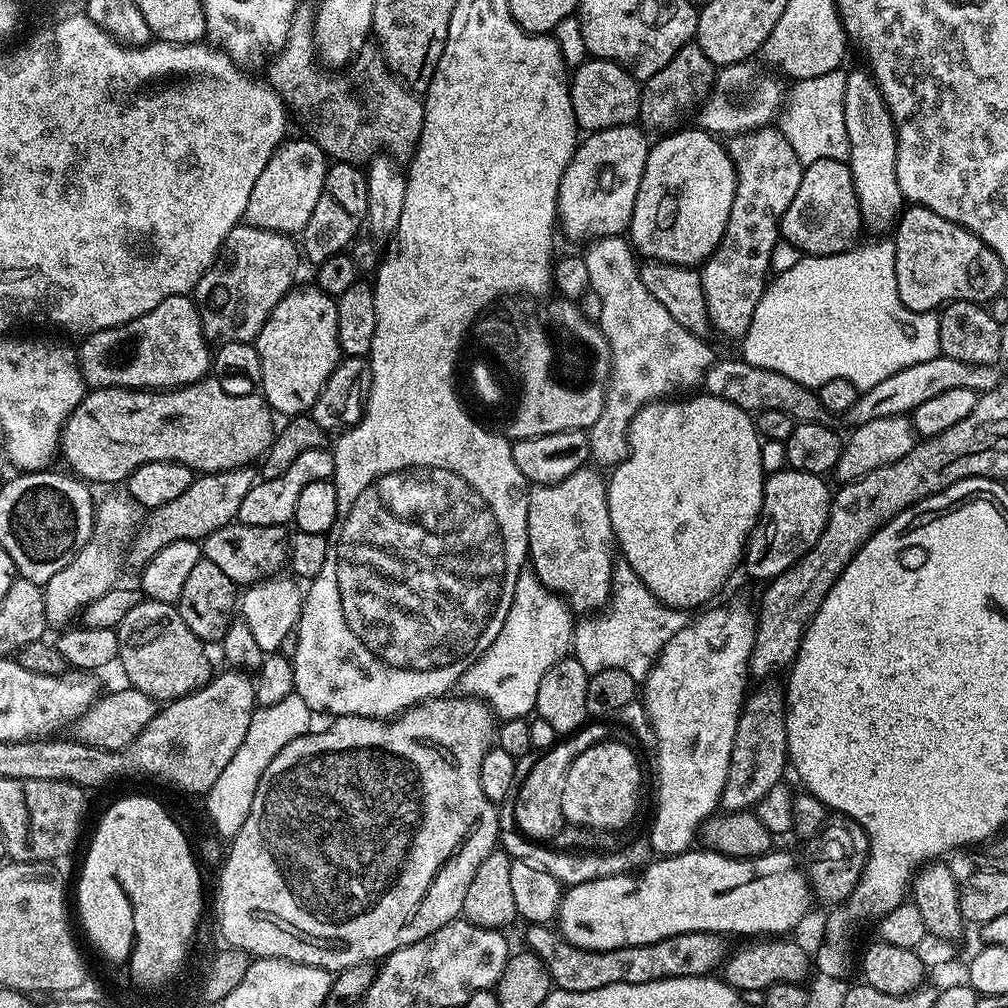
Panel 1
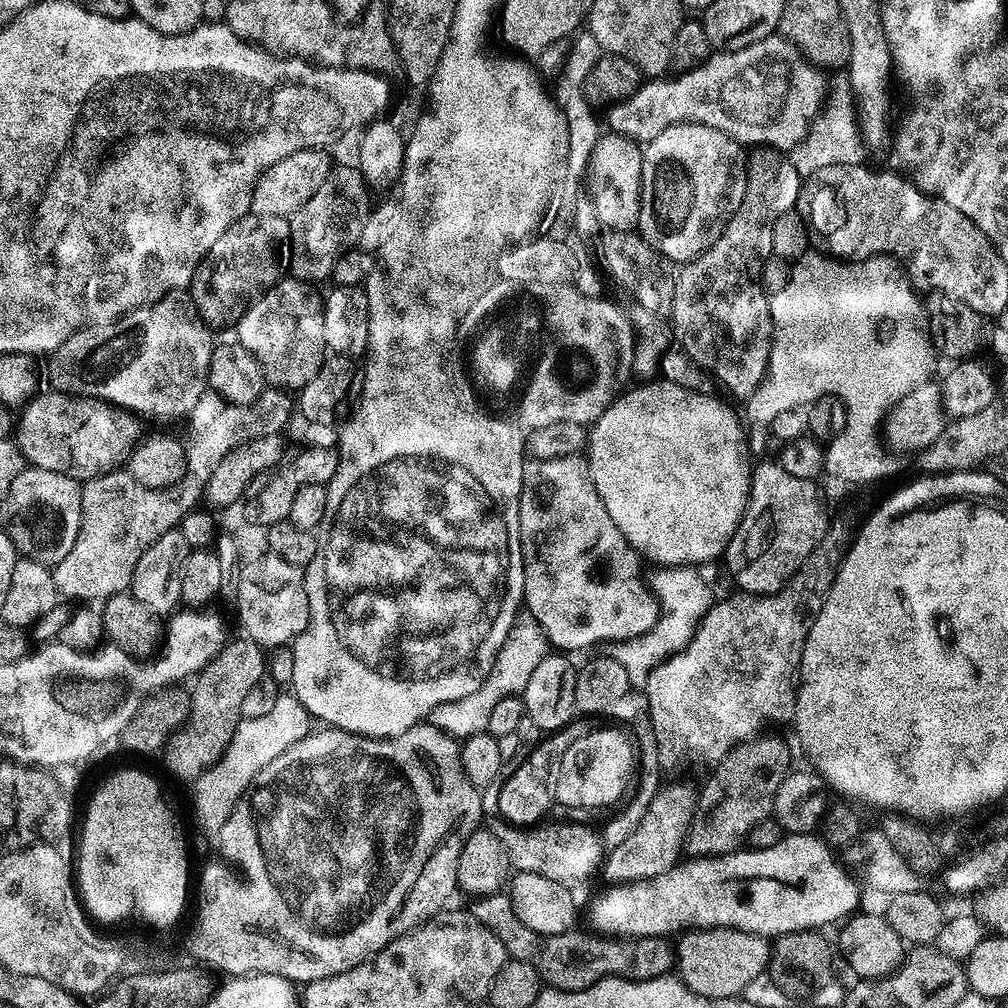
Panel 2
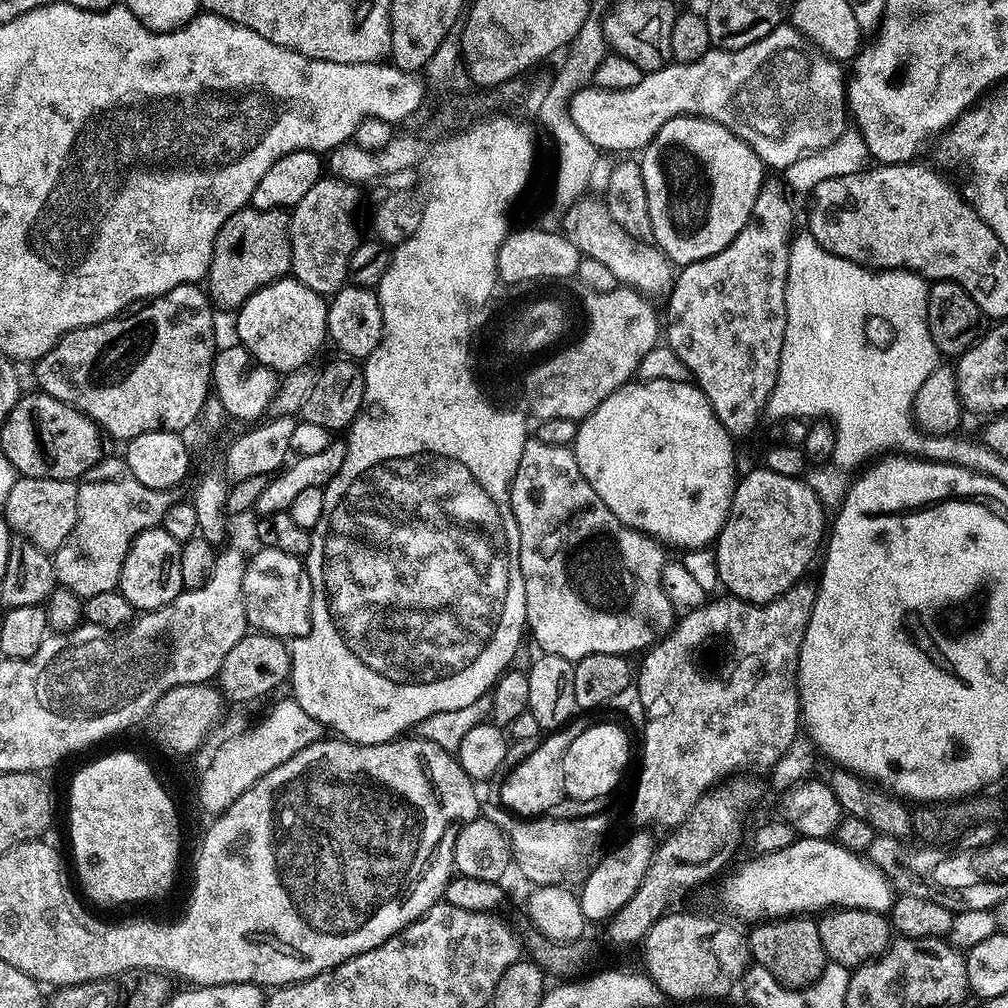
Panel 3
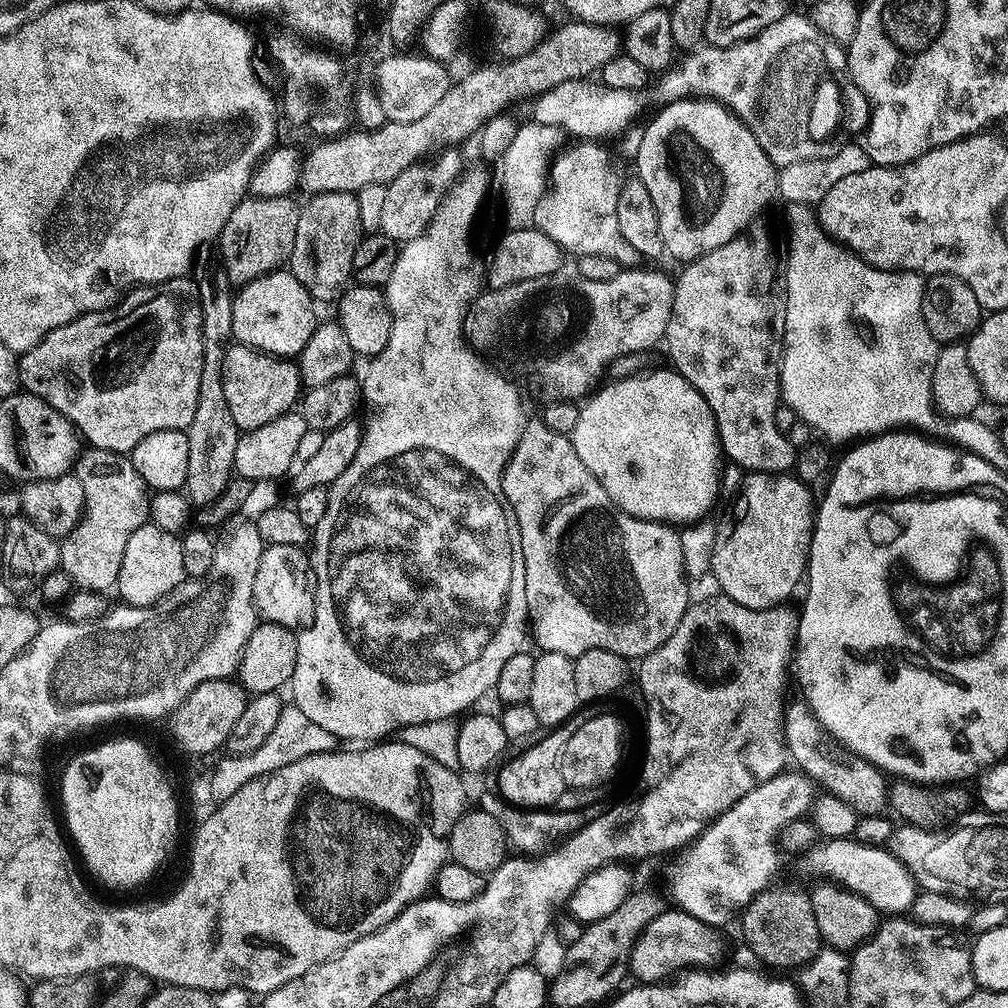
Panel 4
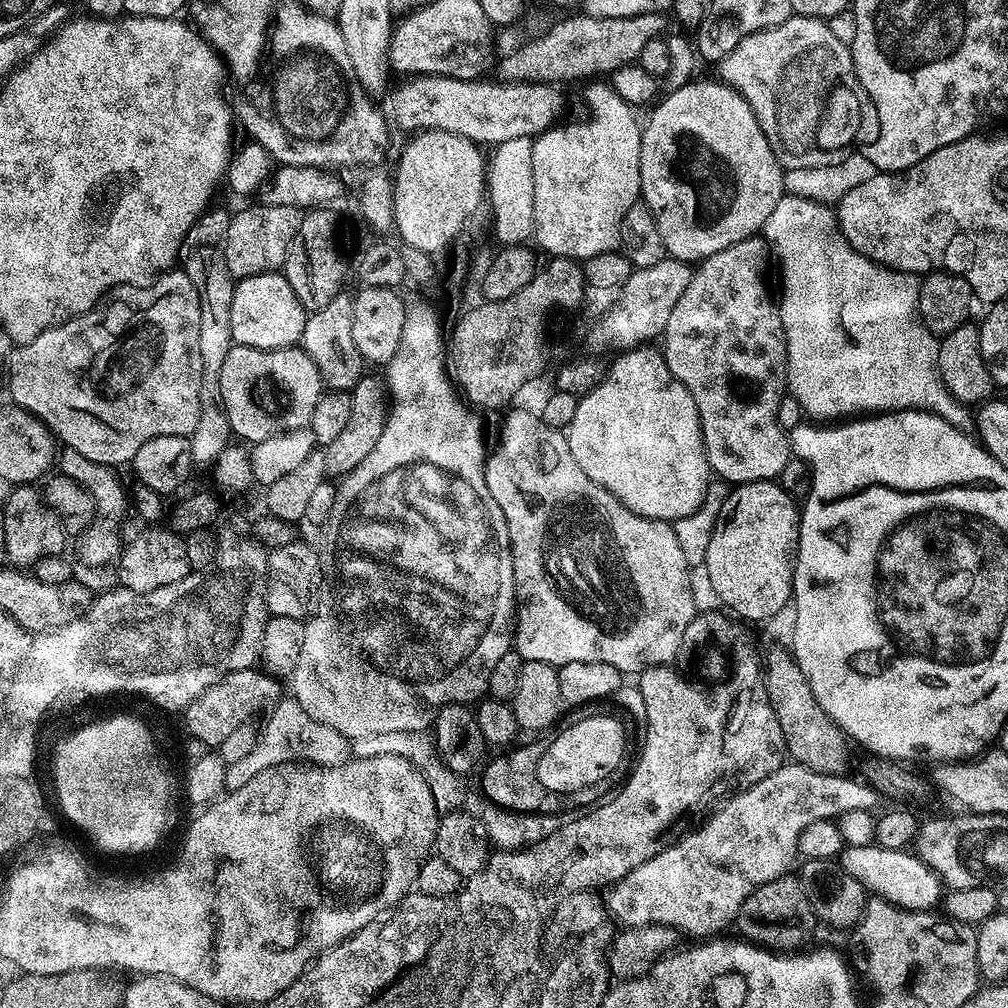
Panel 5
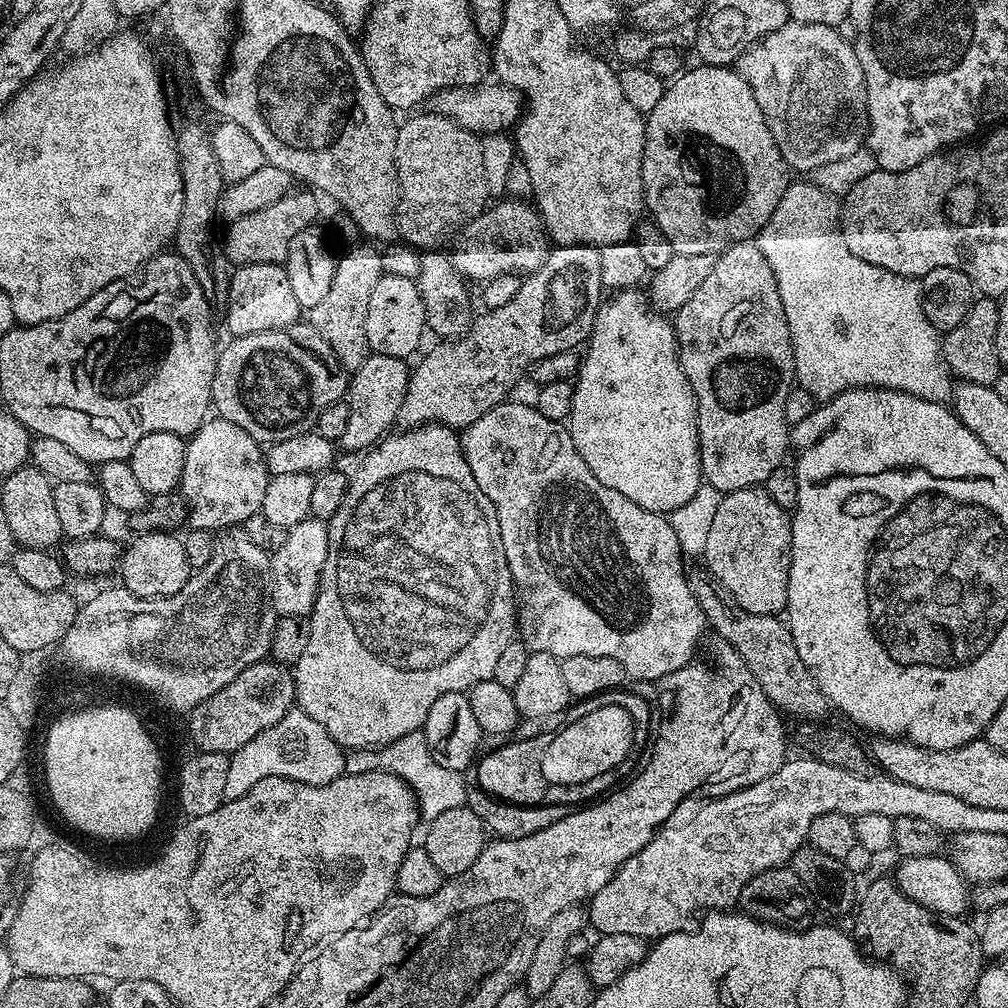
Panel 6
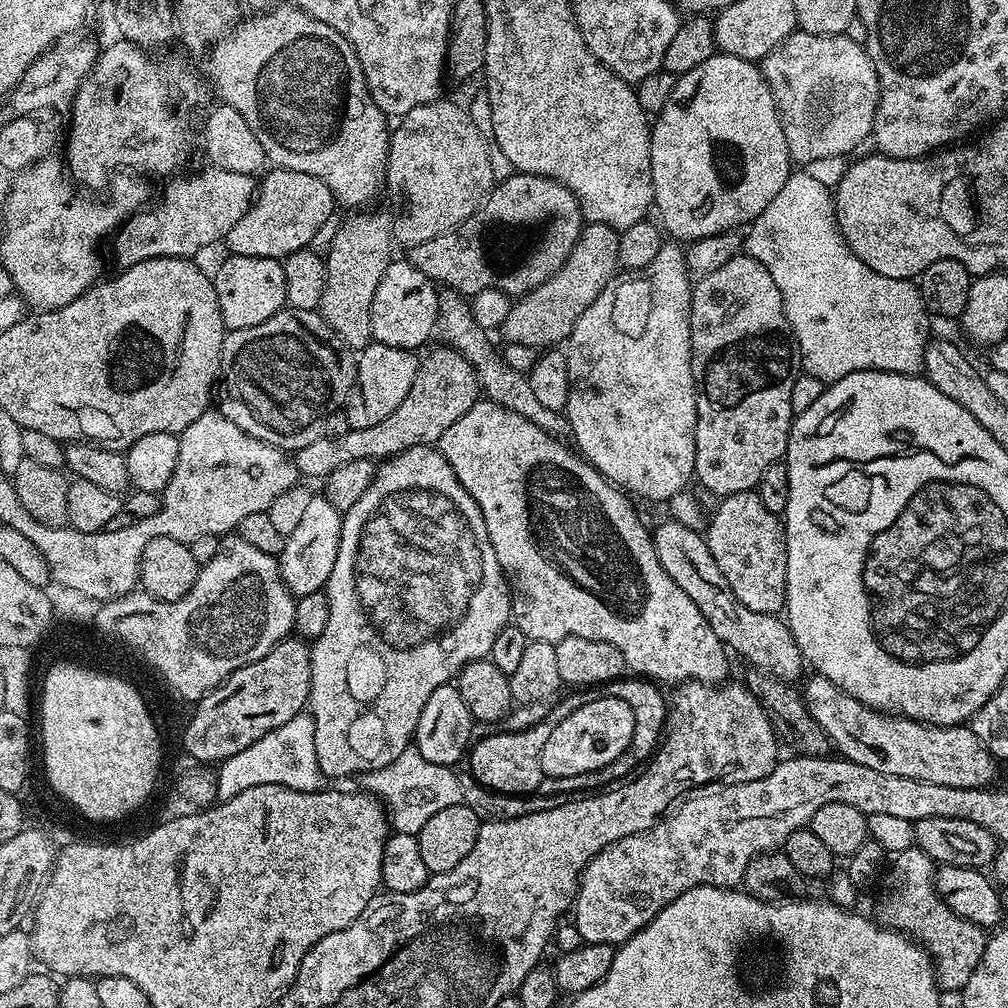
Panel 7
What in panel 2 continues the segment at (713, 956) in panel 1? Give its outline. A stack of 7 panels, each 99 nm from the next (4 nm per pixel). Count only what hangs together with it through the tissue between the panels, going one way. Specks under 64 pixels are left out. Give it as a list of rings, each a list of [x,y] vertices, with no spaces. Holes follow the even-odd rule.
[[[497,894],[480,898],[471,905],[473,920],[482,922],[502,942],[511,959],[526,962],[538,970],[541,981],[549,988],[560,992],[577,992],[586,990],[598,982],[611,976],[623,980],[653,980],[659,976],[667,976],[673,971],[678,956],[668,945],[669,941],[663,936],[629,936],[613,938],[595,931],[580,932],[573,930],[562,934],[539,936],[530,926],[522,926],[518,914],[514,914],[512,901],[507,895]]]

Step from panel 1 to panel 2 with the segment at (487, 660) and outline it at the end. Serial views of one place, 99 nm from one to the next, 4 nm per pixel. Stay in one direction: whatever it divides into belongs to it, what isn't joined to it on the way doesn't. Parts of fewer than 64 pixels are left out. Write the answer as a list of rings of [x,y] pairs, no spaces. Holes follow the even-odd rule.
[[[531,618],[517,619],[516,623],[512,625],[506,642],[500,647],[494,666],[482,682],[482,686],[478,686],[478,690],[474,690],[474,694],[466,694],[466,698],[458,698],[449,702],[446,708],[447,711],[452,711],[452,720],[450,717],[444,716],[446,714],[444,708],[436,708],[432,711],[431,723],[445,733],[453,732],[454,735],[460,736],[459,738],[487,732],[490,710],[494,710],[494,706],[498,706],[498,702],[502,702],[506,697],[523,693],[526,682],[530,682],[530,674],[534,674],[534,666],[538,666],[538,662],[542,662],[542,658],[549,655],[549,652],[548,637],[545,636],[540,625]]]

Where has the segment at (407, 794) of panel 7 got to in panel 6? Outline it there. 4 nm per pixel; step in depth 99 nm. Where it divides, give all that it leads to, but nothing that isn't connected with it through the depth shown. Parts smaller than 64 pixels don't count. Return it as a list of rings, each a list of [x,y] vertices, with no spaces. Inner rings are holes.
[[[423,731],[406,734],[383,748],[349,751],[344,757],[344,770],[350,776],[363,772],[389,772],[404,780],[416,796],[416,806],[425,821],[438,818],[438,814],[446,814],[446,810],[465,807],[468,802],[469,785],[464,784],[465,773],[438,766],[438,762],[434,762],[434,754],[430,754]]]

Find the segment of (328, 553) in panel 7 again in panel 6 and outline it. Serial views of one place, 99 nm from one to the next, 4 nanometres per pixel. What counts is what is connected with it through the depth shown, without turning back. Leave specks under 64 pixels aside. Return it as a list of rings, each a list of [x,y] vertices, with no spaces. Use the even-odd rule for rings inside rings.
[[[309,518],[286,531],[286,542],[271,553],[267,579],[270,581],[272,608],[280,616],[307,617],[311,613],[320,589],[320,575],[328,553],[328,525],[323,520]]]

